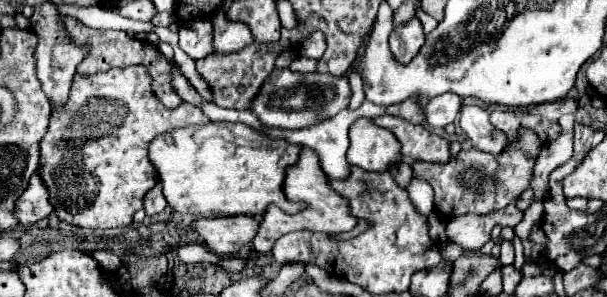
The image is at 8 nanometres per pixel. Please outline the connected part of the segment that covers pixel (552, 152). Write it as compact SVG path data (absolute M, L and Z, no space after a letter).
M564 115L564 117L560 117L558 123L562 127L560 137L542 147L542 151L538 155L538 163L534 165L532 183L530 183L530 187L534 189L534 199L546 197L546 193L548 193L548 175L572 157L574 115Z

